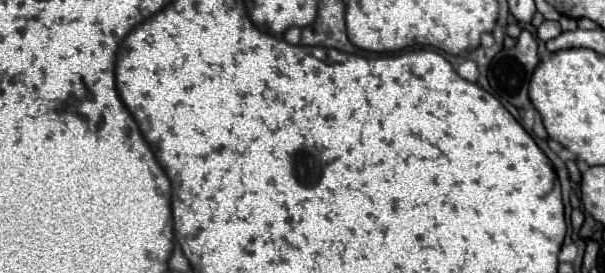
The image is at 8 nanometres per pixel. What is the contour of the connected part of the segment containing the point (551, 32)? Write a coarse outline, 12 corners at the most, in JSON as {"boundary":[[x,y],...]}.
{"boundary":[[544,21],[538,27],[538,39],[550,41],[560,33],[558,21]]}

